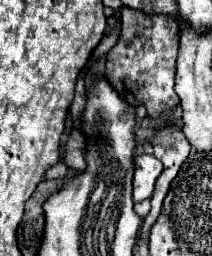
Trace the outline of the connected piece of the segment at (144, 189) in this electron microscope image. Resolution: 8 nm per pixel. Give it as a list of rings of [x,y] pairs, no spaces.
[[[148,153],[134,157],[134,201],[148,199],[154,191],[154,183],[162,173],[162,163]]]

